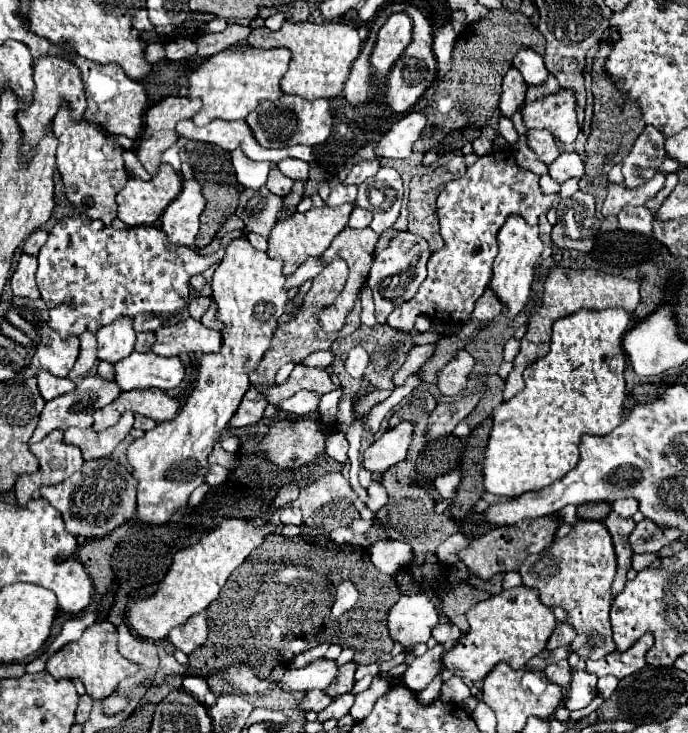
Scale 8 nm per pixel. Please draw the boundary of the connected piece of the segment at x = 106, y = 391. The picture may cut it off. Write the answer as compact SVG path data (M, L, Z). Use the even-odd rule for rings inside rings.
M98 374L94 376L84 376L78 384L76 384L76 390L70 392L70 394L64 394L64 396L58 396L54 400L50 400L42 414L40 414L40 422L30 438L30 444L34 442L40 442L44 436L48 436L52 430L60 428L60 430L66 430L70 426L78 426L78 428L88 428L92 426L92 414L104 406L108 406L110 402L114 402L114 398L120 394L122 390L114 384L114 380L104 380L100 378Z

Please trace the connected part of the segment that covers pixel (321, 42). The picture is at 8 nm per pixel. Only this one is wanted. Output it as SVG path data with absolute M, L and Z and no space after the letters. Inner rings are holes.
M284 22L284 26L278 32L270 32L268 28L262 26L248 36L248 44L258 50L270 50L280 46L288 48L292 52L292 60L282 80L282 92L296 94L306 100L336 98L344 90L348 72L362 50L358 28L352 24L340 24L340 22L324 22L324 24Z

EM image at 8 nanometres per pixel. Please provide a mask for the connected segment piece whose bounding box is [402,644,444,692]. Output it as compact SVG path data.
M436 644L426 654L414 658L414 662L408 666L408 670L402 676L404 686L410 688L412 692L422 692L430 684L430 680L436 674L440 674L440 670L442 670L442 654L444 654L444 648L440 644Z

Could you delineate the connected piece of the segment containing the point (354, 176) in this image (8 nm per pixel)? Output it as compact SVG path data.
M362 160L348 172L348 176L342 184L362 184L364 180L372 178L378 172L378 168L380 168L378 160Z

